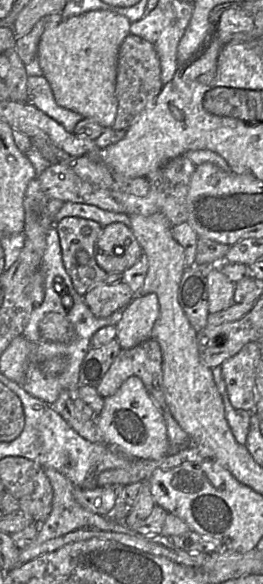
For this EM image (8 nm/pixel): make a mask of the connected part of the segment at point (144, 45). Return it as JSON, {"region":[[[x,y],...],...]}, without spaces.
{"region":[[[129,34],[122,42],[118,52],[115,87],[118,106],[111,128],[126,130],[158,96],[162,87],[161,59],[155,46],[142,37]]]}

